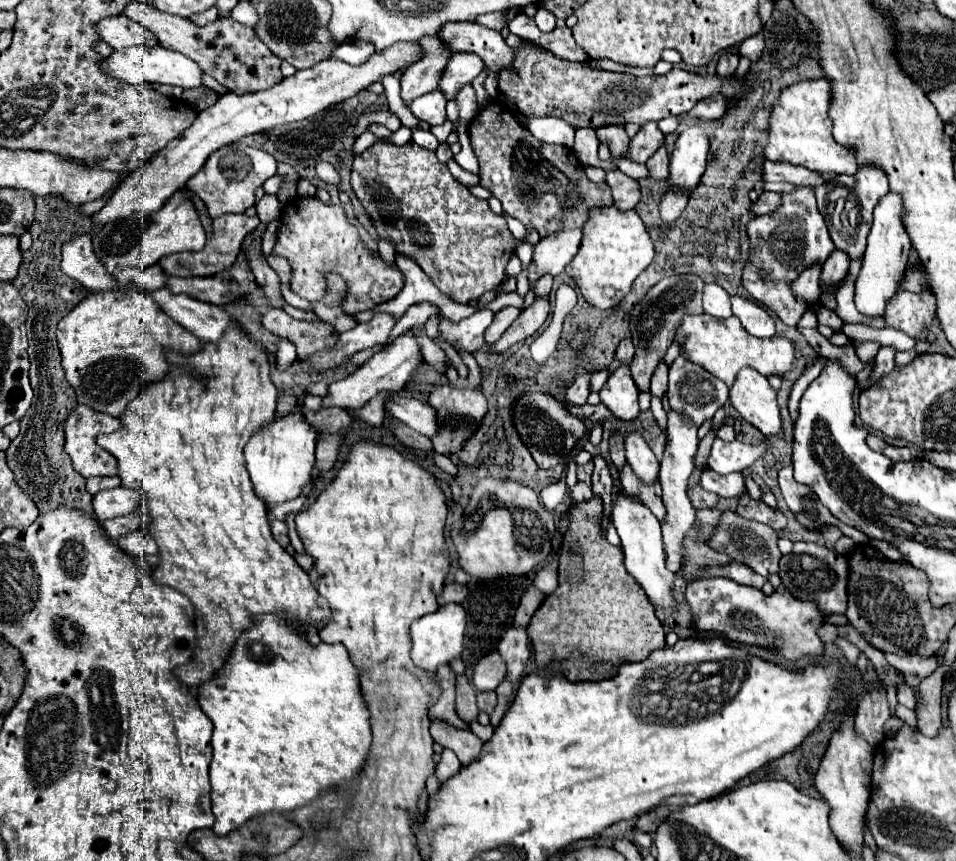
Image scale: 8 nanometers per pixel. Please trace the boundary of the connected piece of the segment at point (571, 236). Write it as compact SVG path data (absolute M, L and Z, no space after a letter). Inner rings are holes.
M581 230L557 232L539 240L533 248L533 262L539 276L551 274L557 276L565 270L565 266L575 258L581 242Z

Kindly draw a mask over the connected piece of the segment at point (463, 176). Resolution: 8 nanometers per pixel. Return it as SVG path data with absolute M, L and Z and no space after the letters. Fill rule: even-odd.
M454 158L449 160L449 162L447 163L447 167L449 168L454 178L466 187L471 187L479 184L479 176L463 170L456 163Z

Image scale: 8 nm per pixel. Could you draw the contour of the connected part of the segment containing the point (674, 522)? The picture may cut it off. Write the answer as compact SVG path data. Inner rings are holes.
M669 412L669 442L665 448L665 456L661 460L661 470L659 470L659 480L663 486L663 504L665 504L665 520L661 522L663 526L663 540L665 540L665 558L669 564L669 570L673 574L679 572L681 568L681 540L685 538L685 532L689 532L689 528L695 522L695 508L687 496L687 480L693 472L693 456L697 452L697 428L695 426L687 426L683 422L683 416L679 416L677 412Z

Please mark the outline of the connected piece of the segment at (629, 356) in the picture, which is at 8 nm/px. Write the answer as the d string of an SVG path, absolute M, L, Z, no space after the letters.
M629 338L621 340L621 344L617 346L617 352L615 352L615 360L619 360L621 364L629 364L633 360L633 342Z

